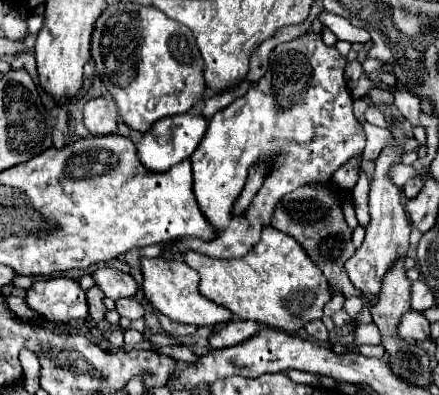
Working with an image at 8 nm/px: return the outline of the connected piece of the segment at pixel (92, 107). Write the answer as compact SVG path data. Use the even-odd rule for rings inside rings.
M111 97L91 99L83 111L83 123L87 131L95 137L115 135L117 133L117 107Z

